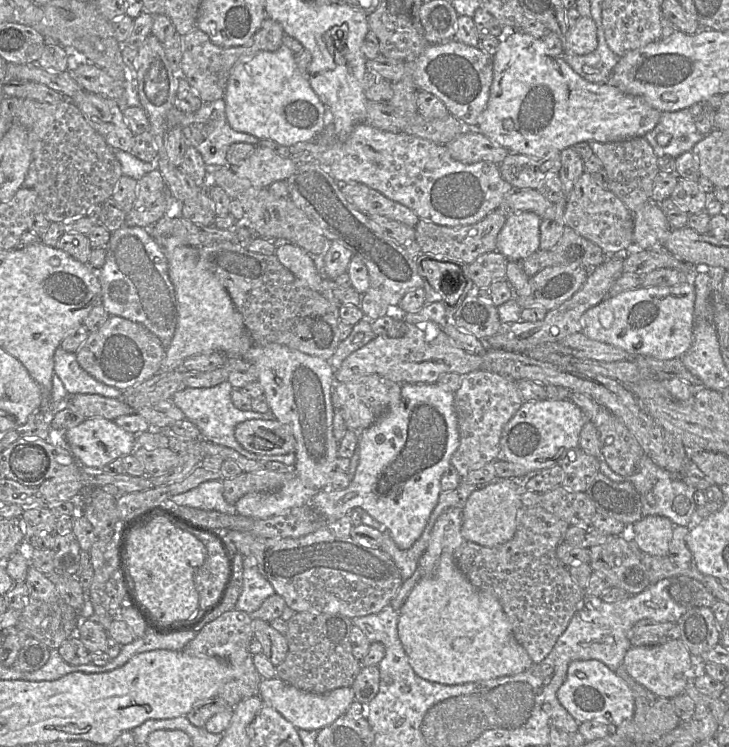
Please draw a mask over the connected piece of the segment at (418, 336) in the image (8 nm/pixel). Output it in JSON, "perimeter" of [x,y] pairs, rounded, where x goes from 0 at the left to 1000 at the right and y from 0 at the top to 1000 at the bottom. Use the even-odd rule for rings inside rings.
{"perimeter":[[[586,432],[582,435],[558,434],[557,446],[547,452],[519,448],[505,461],[480,474],[460,499],[460,513],[494,511],[505,503],[519,503],[549,514],[595,514],[613,499],[627,499],[632,503],[661,494],[663,479],[638,471],[623,461],[601,435]]]}

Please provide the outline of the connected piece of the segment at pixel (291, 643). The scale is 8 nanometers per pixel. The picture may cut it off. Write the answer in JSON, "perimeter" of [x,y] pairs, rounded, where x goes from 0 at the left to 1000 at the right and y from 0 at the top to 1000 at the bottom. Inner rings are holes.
{"perimeter":[[[407,819],[394,831],[392,857],[395,873],[391,884],[377,892],[379,906],[405,921],[433,929],[443,929],[462,921],[481,920],[497,896],[481,871],[480,847],[483,830],[468,822]]]}

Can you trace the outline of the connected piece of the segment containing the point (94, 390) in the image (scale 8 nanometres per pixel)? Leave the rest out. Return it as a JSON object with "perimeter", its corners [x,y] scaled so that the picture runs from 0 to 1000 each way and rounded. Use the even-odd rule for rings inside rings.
{"perimeter":[[[82,463],[74,473],[74,499],[81,503],[95,529],[133,527],[158,534],[167,530],[163,521],[136,511],[122,502],[106,485],[104,473],[92,471]]]}

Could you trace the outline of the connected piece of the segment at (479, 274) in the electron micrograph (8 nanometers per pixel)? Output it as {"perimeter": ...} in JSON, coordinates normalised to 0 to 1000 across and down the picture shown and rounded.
{"perimeter":[[[680,335],[661,340],[642,353],[642,371],[653,387],[667,386],[676,378],[694,373],[695,349]]]}

